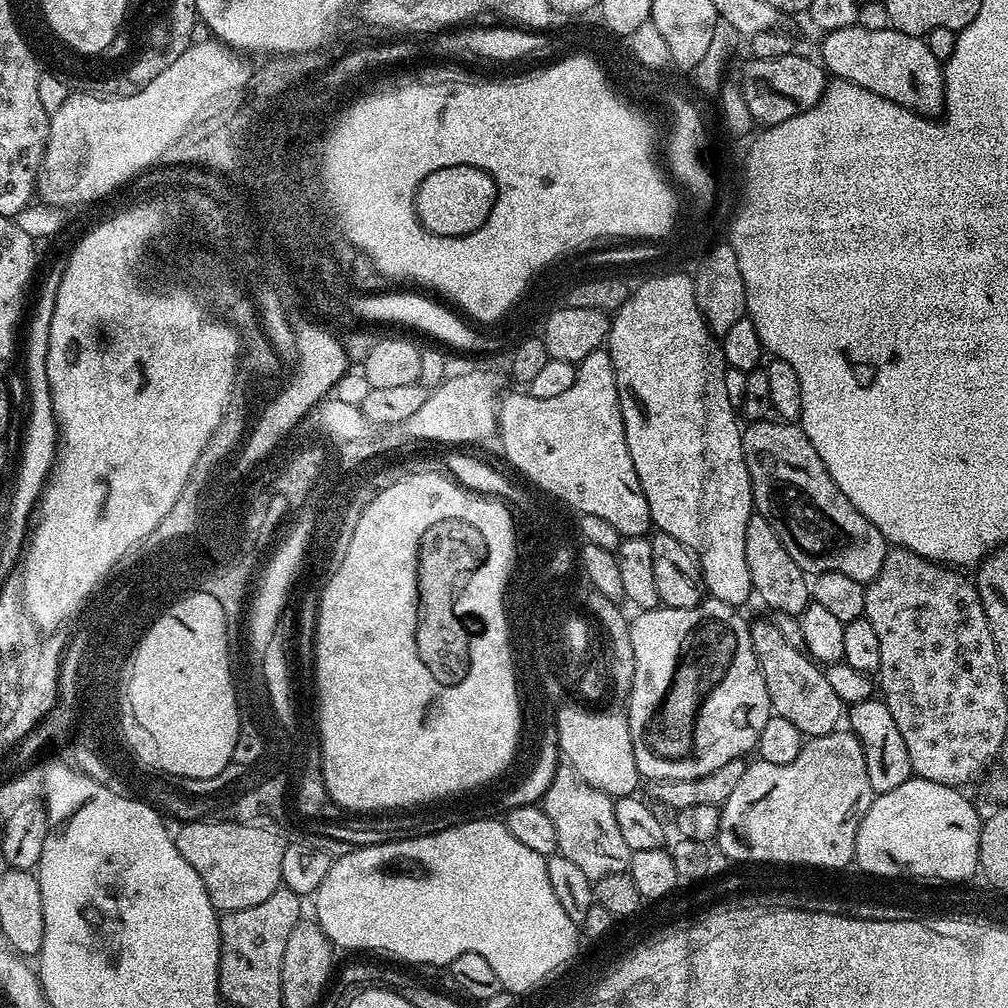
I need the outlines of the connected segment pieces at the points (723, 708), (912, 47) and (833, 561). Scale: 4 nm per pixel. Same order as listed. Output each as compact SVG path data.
M705 598L701 604L694 606L693 608L665 608L663 606L659 608L645 608L643 610L637 611L636 617L631 617L629 636L630 641L633 642L633 658L636 665L634 666L634 678L632 679L632 690L627 693L626 700L628 700L628 709L626 709L626 715L628 717L628 725L630 726L630 734L632 735L632 745L634 746L634 758L636 759L636 765L640 771L641 777L645 781L655 782L657 780L697 780L702 778L706 774L714 774L714 770L718 770L722 766L726 766L726 762L731 760L739 760L741 758L747 757L747 752L750 753L755 749L758 738L762 734L762 726L766 726L768 717L773 715L772 703L768 697L768 691L766 690L766 678L762 678L762 670L758 666L758 658L754 654L754 646L750 642L750 624L746 619L743 620L739 616L737 609L733 605L722 602L721 600L714 600L711 598Z
M859 26L834 30L823 39L819 59L835 79L862 86L921 116L935 117L943 106L946 72L942 61L930 54L927 39L902 34L891 26L886 30L866 30Z
M765 418L749 423L742 432L742 450L746 458L746 470L752 483L752 502L755 511L774 526L774 534L786 546L786 554L798 562L798 566L806 574L818 577L823 572L846 574L846 578L854 578L854 582L867 586L882 570L882 562L887 558L890 545L884 536L861 514L838 490L834 478L826 470L822 458L818 458L818 450L806 438L803 428L796 422L781 422L776 418Z

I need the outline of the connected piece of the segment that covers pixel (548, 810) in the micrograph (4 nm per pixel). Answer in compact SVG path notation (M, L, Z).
M567 766L557 769L542 799L543 810L550 822L554 822L554 831L558 834L559 855L570 858L594 882L608 874L626 872L632 861L633 851L618 830L613 801L613 797L590 786L582 774Z

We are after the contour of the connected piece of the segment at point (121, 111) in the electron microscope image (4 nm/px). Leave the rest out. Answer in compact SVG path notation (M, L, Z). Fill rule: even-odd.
M209 38L200 43L191 43L173 64L166 66L148 85L142 86L137 93L129 97L112 96L103 98L101 95L89 94L85 91L77 91L75 94L69 94L66 102L62 102L62 106L57 112L51 113L48 121L48 141L44 147L44 157L40 163L40 170L36 174L36 192L38 193L39 199L45 205L52 205L65 210L71 210L75 204L88 204L91 200L100 202L102 200L102 194L108 188L112 188L113 184L119 184L120 180L124 180L127 176L133 177L140 173L147 173L149 171L146 166L148 161L155 161L160 164L165 159L164 155L166 157L169 155L170 149L179 136L187 131L186 126L188 125L188 120L192 120L192 116L200 116L200 112L204 112L204 108L212 108L212 104L216 104L216 100L224 100L224 96L228 96L228 92L236 92L236 88L240 88L240 84L244 84L244 60L241 64L236 64L236 60L232 60L236 52L228 56L232 50L229 47L227 47L225 52L216 52L216 45L219 42L215 38Z

